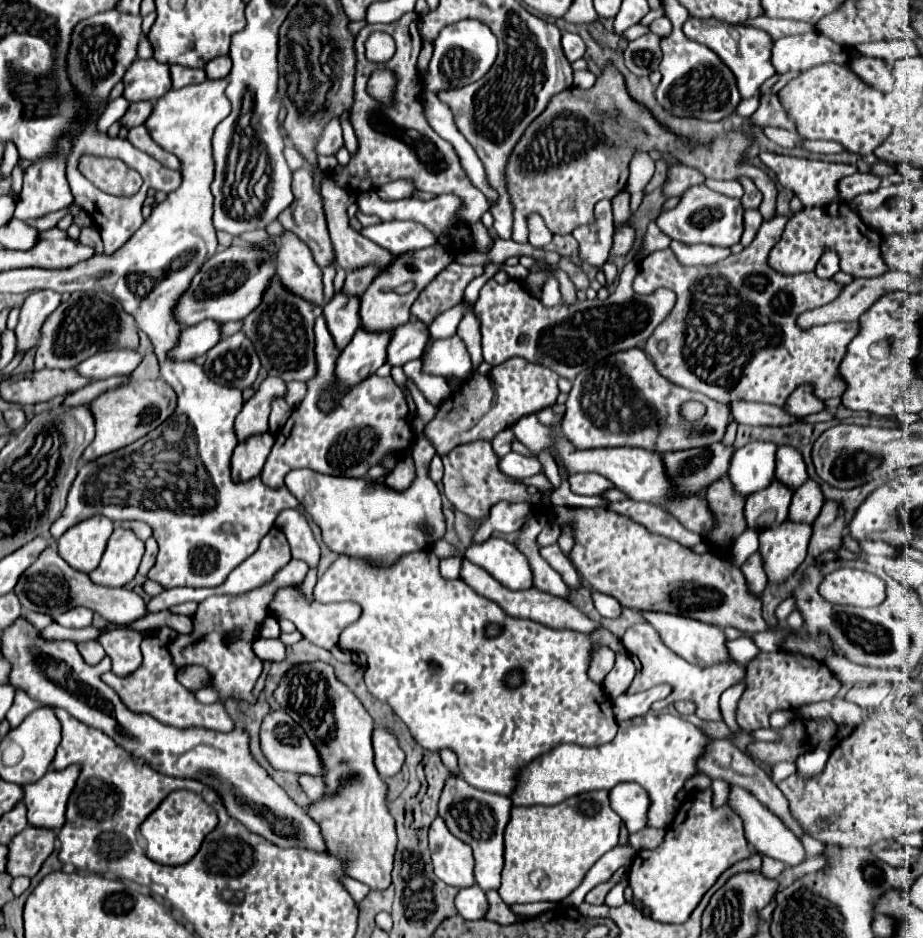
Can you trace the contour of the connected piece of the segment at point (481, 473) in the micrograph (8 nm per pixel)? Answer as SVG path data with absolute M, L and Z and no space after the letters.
M473 442L473 444L463 444L457 446L453 452L443 456L443 466L445 466L445 476L443 476L443 486L445 486L445 496L449 502L469 514L471 518L483 520L485 514L489 514L491 506L497 500L507 500L507 502L531 502L533 506L539 504L539 494L529 496L523 484L517 484L513 478L505 476L497 468L499 458L495 456L491 442Z

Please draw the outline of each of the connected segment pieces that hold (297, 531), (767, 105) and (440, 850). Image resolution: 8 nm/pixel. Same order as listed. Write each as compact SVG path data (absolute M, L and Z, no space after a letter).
M283 510L277 516L275 526L285 532L293 558L301 558L301 560L307 562L309 568L317 568L317 564L319 564L319 544L315 542L305 516L297 510Z
M775 94L761 96L761 104L759 104L757 112L751 116L751 122L757 126L777 126L777 128L785 128L785 130L795 130L793 122L789 122L789 118Z
M439 816L429 828L429 848L437 878L455 888L475 884L471 846L455 838Z

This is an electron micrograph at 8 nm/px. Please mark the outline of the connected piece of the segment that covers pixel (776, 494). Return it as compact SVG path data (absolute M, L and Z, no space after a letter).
M773 480L769 488L751 494L745 502L745 520L749 528L755 528L755 520L767 520L773 518L775 522L787 520L787 508L791 502L791 490Z

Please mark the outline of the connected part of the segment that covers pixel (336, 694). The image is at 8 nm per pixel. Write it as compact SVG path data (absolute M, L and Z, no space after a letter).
M319 660L293 666L275 690L275 700L305 730L323 762L325 796L311 802L307 814L319 824L327 848L347 862L347 876L365 882L371 890L389 888L397 832L387 808L387 784L373 764L373 718L357 696L335 678L333 668Z

